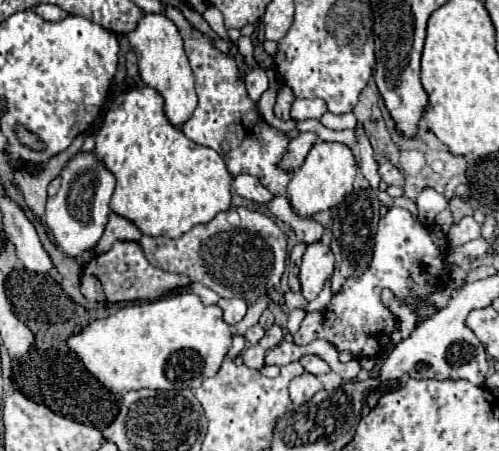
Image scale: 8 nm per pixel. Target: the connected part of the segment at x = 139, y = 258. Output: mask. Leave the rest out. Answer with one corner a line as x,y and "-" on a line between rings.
118,241
108,253
92,259
82,271
82,293
88,301
106,301
106,303
138,301
138,299
154,301
170,293
172,289
186,285
190,285
190,279
186,275
176,275
152,267
144,257
142,247
134,241

